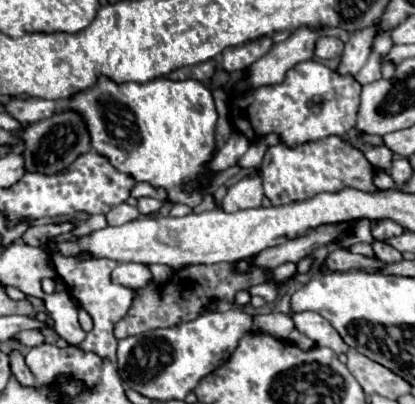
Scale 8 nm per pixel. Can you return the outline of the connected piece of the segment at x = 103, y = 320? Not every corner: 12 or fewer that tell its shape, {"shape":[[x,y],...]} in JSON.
{"shape":[[52,256],[94,328],[78,344],[116,364],[114,324],[134,292],[110,280],[116,262]]}

